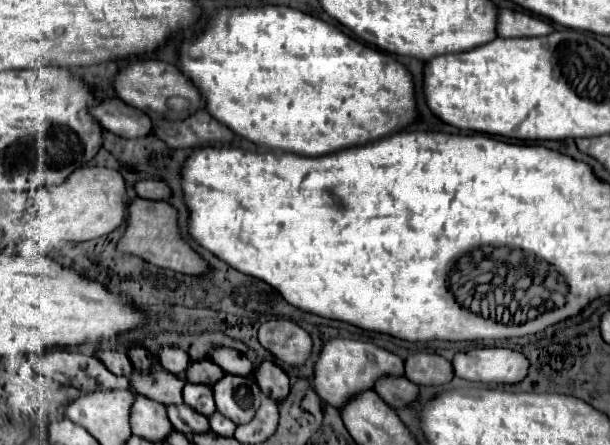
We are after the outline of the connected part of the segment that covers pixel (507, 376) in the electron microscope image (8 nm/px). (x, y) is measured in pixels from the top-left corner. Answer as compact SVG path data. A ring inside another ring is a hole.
M483 347L469 353L457 353L453 359L453 369L457 377L467 381L515 385L527 377L529 361L519 351Z

